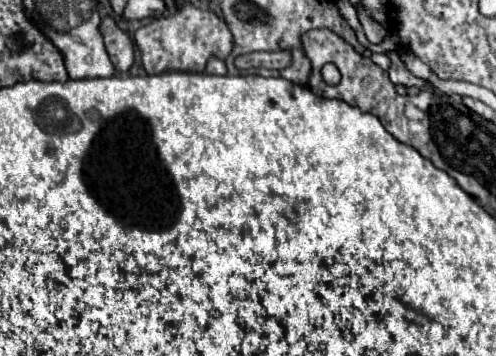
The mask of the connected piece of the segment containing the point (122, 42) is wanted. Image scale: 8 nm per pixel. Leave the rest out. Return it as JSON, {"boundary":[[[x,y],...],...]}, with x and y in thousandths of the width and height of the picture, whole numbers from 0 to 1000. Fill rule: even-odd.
{"boundary":[[[210,45],[202,62],[202,96],[214,124],[214,146],[238,202],[258,202],[270,180],[270,124],[262,101],[238,79],[238,67]]]}

